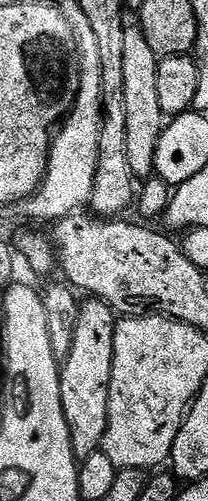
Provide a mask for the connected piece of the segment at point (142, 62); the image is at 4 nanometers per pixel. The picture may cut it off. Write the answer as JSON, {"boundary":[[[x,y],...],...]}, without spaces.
{"boundary":[[[128,21],[125,25],[125,42],[123,48],[123,68],[125,72],[125,146],[129,148],[129,169],[136,180],[150,180],[155,170],[155,153],[157,141],[165,126],[165,116],[157,94],[157,69],[160,56],[153,53],[149,41],[145,41],[145,33],[139,28],[138,22]]]}

